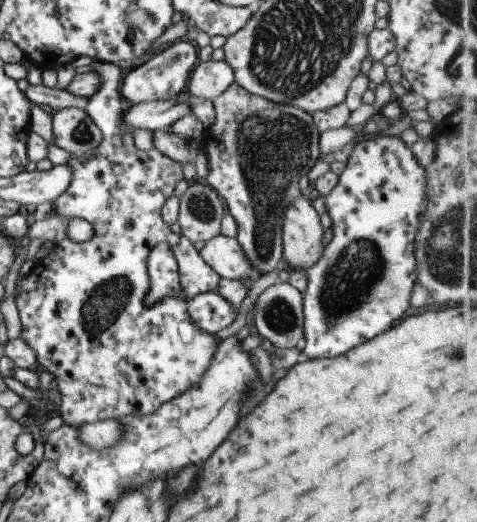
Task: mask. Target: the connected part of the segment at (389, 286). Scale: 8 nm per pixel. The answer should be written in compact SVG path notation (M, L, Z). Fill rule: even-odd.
M361 136L357 139L357 143L353 153L346 162L347 167L343 170L343 174L338 176L338 184L333 188L330 194L325 198L325 207L327 214L331 217L331 230L333 236L331 241L325 244L324 252L319 258L319 261L310 268L307 268L306 273L307 289L302 294L302 310L304 315L304 338L300 346L302 354L306 359L331 359L339 354L347 354L347 350L367 342L367 338L377 336L379 332L391 328L397 320L403 318L405 311L410 308L410 299L412 291L416 285L416 266L417 262L414 256L414 244L417 234L419 234L419 224L423 222L425 216L425 208L429 204L427 198L427 174L425 167L421 166L419 160L415 158L411 148L401 140L400 136L371 138L370 136Z

